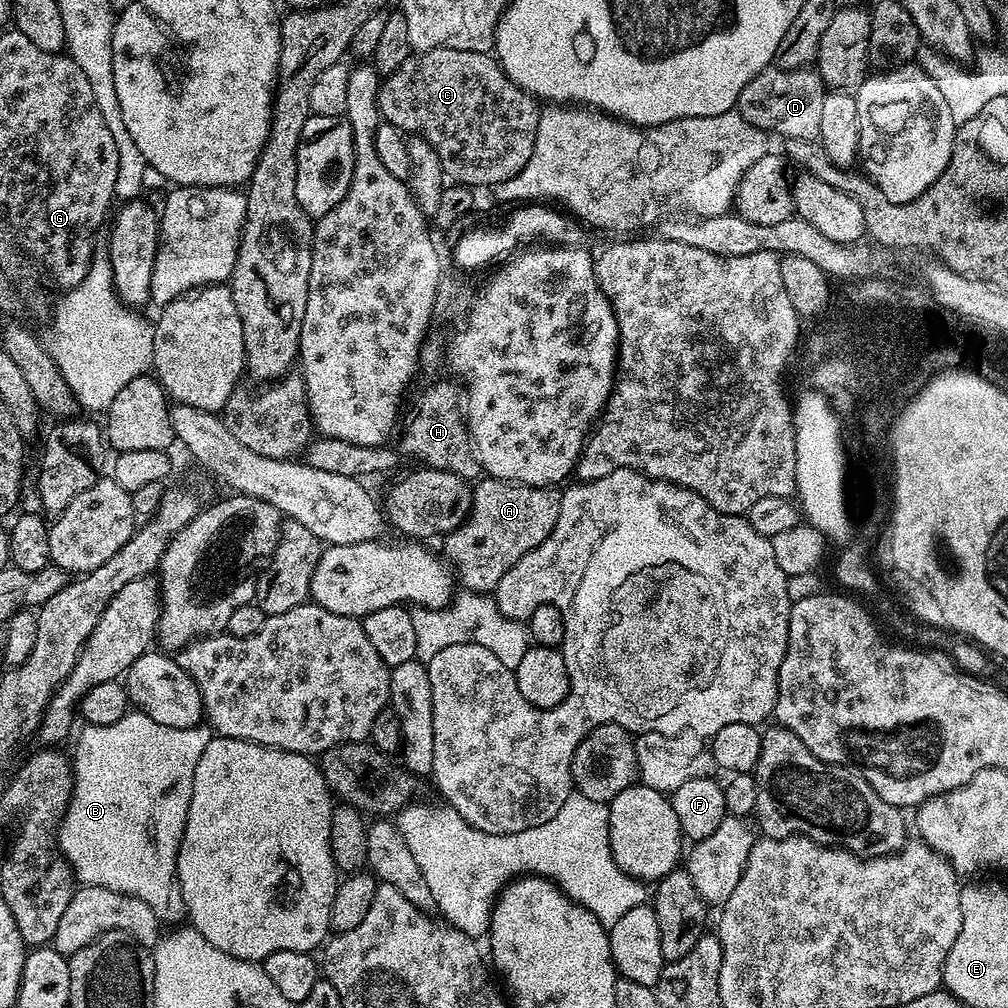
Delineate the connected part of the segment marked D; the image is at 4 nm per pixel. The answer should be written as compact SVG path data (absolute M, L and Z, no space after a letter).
M769 66L763 68L742 90L736 108L754 126L773 137L784 140L802 138L815 140L818 137L818 125L822 119L822 98L826 91L824 79L811 67L781 68Z

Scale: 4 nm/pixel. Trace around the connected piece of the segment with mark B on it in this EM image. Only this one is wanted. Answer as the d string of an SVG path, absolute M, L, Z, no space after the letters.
M129 710L122 718L118 718L118 722L84 724L81 729L80 737L78 737L79 732L75 737L75 740L77 739L76 756L74 752L71 757L72 797L69 798L68 808L61 816L58 825L58 851L61 857L72 865L72 875L81 885L106 886L106 890L114 890L122 894L130 894L134 898L142 898L146 902L146 906L150 906L150 910L154 910L161 925L179 925L186 916L186 902L182 898L182 890L178 886L178 874L176 873L178 850L186 826L186 814L190 810L190 794L194 790L194 766L198 766L198 758L202 758L202 750L206 750L206 746L211 742L214 733L208 726L194 728L162 726L162 722L154 722L154 718L150 718L139 710Z

